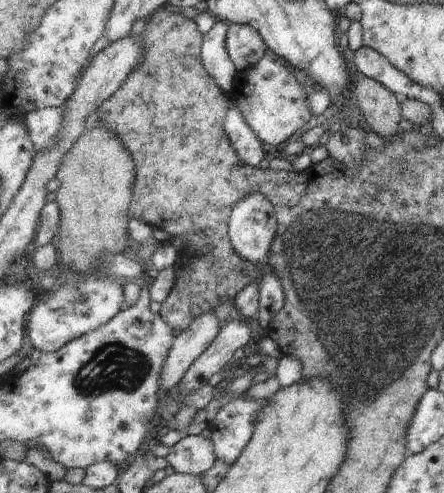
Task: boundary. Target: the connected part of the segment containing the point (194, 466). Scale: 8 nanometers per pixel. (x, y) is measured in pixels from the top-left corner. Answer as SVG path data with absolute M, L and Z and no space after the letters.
M188 435L168 449L166 458L178 473L203 476L219 459L214 443L202 435Z

